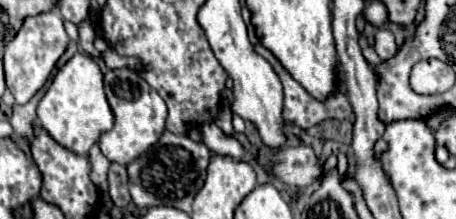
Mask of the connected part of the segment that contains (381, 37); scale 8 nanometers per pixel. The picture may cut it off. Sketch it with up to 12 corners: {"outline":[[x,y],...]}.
{"outline":[[388,30],[376,34],[376,54],[390,60],[396,54],[394,36]]}

